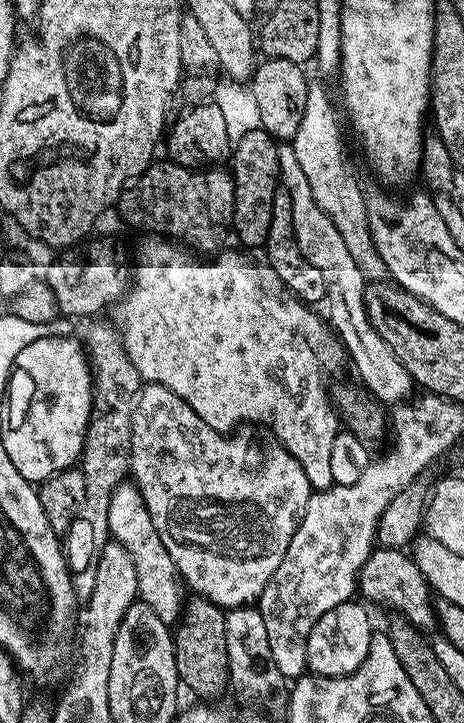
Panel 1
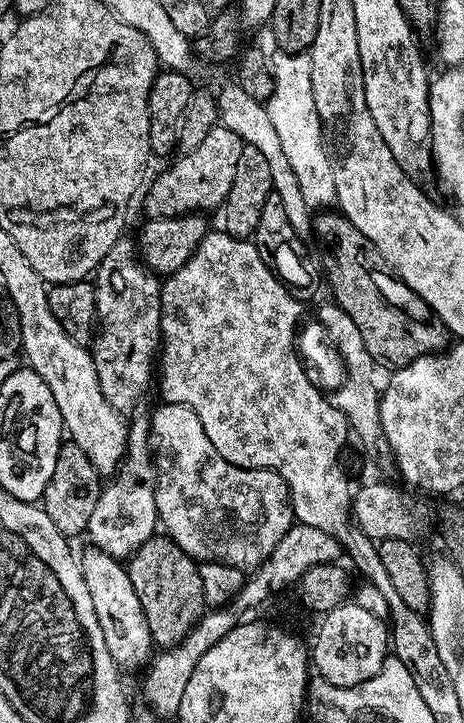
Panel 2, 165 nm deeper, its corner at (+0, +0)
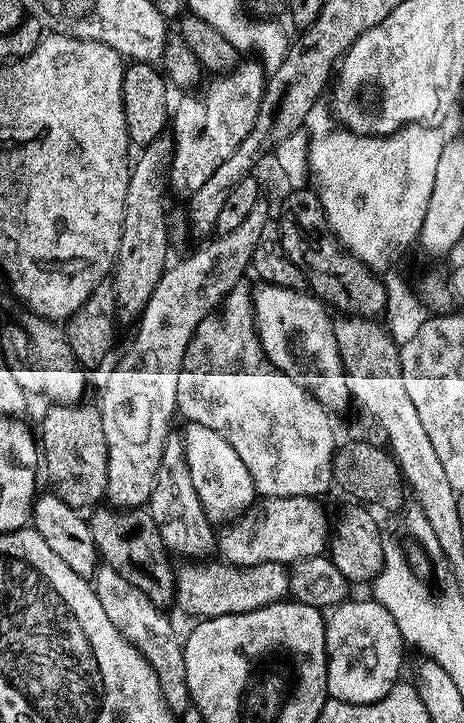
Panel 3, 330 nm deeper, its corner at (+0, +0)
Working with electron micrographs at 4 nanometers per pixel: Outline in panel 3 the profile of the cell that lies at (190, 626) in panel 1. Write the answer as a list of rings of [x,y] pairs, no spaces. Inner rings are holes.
[[[97,507],[90,516],[99,559],[118,570],[118,574],[122,574],[122,578],[127,578],[133,586],[138,586],[138,590],[142,590],[150,602],[161,606],[171,605],[176,599],[177,569],[171,568],[173,557],[162,542],[162,534],[158,534],[152,513],[147,507],[123,510],[104,507]]]

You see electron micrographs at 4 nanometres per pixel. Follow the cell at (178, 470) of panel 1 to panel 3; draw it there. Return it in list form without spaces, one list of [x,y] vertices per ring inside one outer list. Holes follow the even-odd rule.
[[[185,423],[183,427],[186,466],[190,466],[190,478],[194,481],[194,490],[198,490],[198,498],[209,520],[231,522],[245,515],[251,509],[248,507],[258,500],[257,486],[252,480],[250,470],[246,470],[246,462],[238,458],[234,446],[230,446],[230,442],[226,442],[226,438],[218,434],[218,430],[190,423]]]

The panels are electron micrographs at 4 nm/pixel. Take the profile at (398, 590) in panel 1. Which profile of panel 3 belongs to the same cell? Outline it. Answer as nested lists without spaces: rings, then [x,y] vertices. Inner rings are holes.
[[[184,562],[176,574],[175,607],[189,612],[192,618],[242,614],[258,610],[267,604],[276,604],[289,595],[289,569],[278,562],[262,562],[237,568],[227,562]]]

